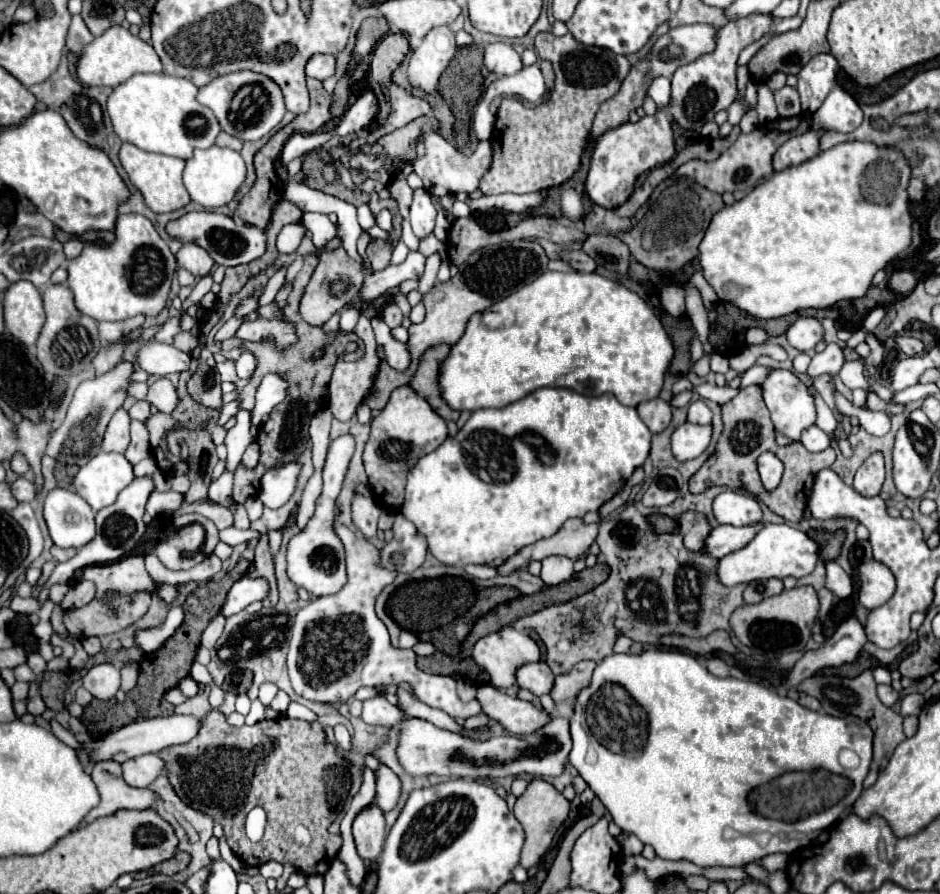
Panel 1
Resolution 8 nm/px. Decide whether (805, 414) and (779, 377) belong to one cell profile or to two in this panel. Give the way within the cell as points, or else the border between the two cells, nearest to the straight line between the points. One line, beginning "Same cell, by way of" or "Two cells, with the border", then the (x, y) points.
Same cell, by way of (781, 403)

